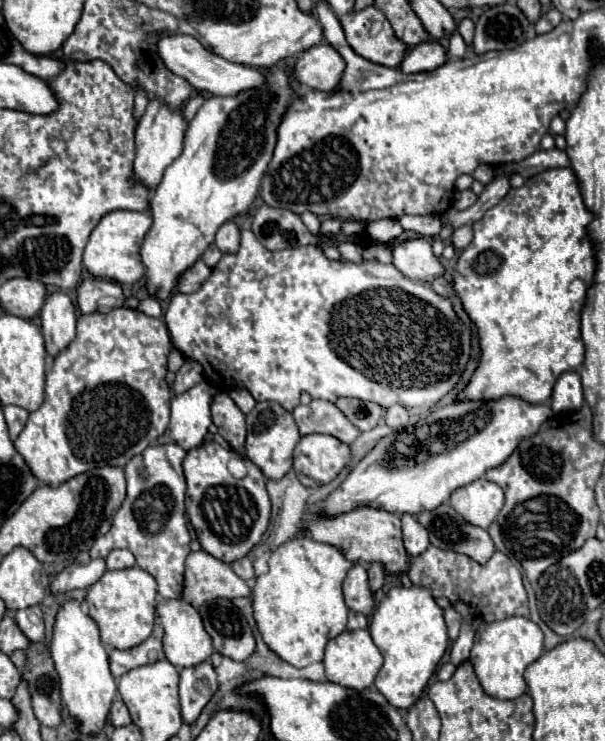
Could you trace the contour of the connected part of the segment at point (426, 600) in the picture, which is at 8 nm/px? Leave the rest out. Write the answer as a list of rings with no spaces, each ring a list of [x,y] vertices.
[[[395,586],[375,608],[369,634],[385,658],[375,676],[377,690],[387,698],[389,704],[401,710],[413,706],[423,694],[423,688],[427,686],[449,644],[443,610],[435,604],[427,588]]]

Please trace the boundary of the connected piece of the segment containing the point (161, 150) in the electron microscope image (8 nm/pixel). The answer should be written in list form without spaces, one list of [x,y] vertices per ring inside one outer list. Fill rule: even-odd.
[[[161,100],[149,102],[149,106],[147,106],[143,118],[139,120],[137,130],[135,130],[135,160],[133,160],[131,182],[143,184],[149,190],[157,188],[165,168],[181,154],[185,130],[187,130],[187,122],[183,120],[181,110],[173,112]]]

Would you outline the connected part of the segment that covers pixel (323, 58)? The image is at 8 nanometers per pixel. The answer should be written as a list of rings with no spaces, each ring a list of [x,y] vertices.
[[[317,44],[303,52],[295,62],[295,80],[315,90],[335,90],[345,70],[343,58],[329,44]]]

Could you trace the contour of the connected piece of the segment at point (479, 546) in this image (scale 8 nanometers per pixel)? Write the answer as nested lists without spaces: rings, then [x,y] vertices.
[[[447,502],[437,510],[421,512],[417,520],[429,530],[431,544],[441,550],[467,554],[479,564],[485,564],[495,552],[493,540],[487,530],[465,522]]]

